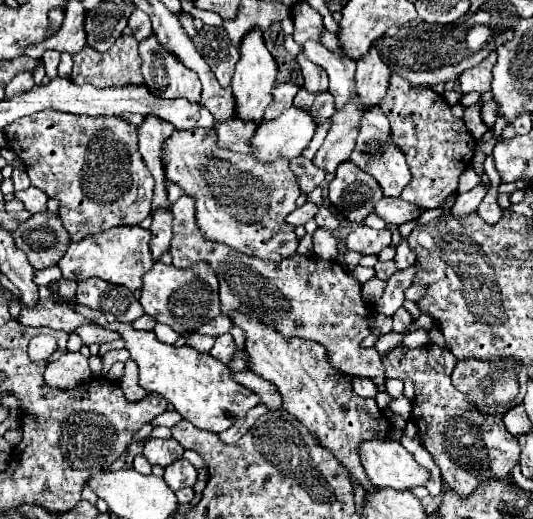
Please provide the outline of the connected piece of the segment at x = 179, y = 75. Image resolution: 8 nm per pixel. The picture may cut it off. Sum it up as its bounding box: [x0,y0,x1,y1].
[140,34,200,102]

